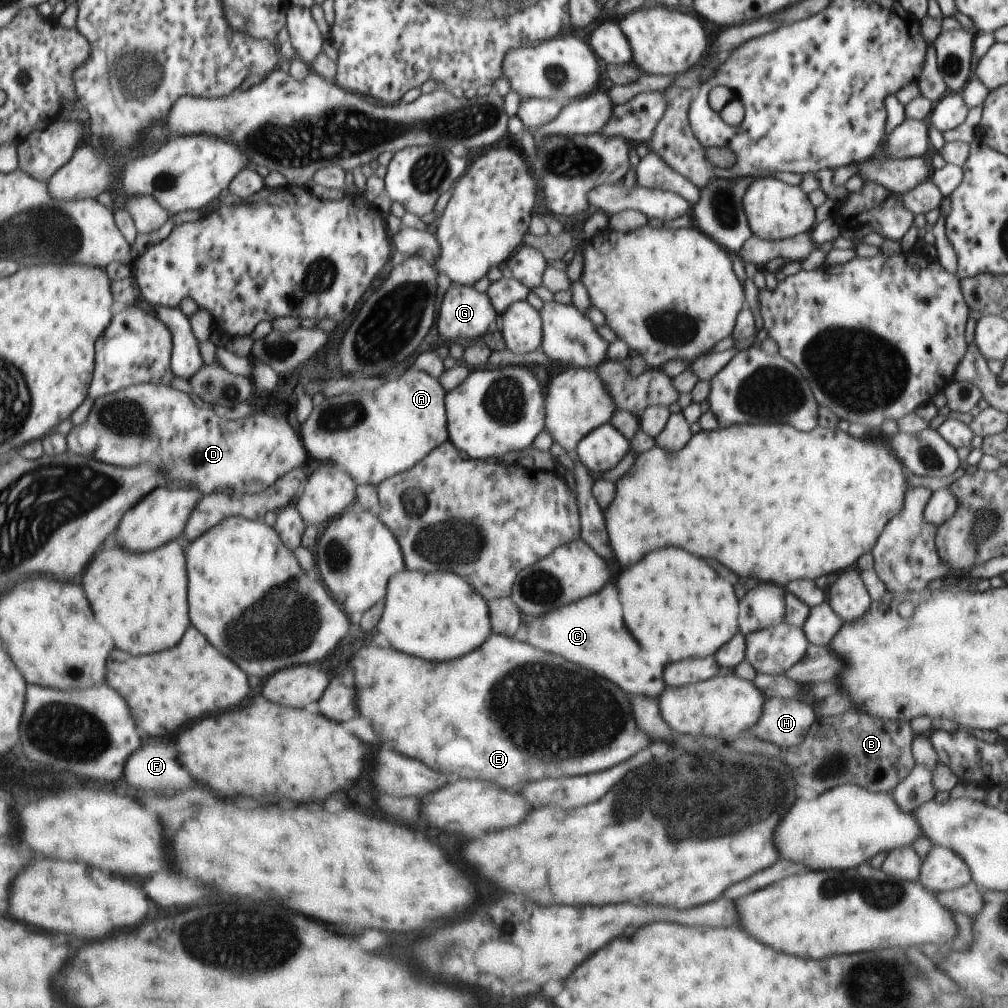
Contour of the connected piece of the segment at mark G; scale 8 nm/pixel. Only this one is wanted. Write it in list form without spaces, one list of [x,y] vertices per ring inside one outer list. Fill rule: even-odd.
[[[467,285],[449,286],[441,300],[435,326],[437,335],[444,344],[455,340],[460,343],[470,343],[473,342],[473,338],[483,336],[493,320],[495,320],[495,310],[487,294],[479,294],[473,287]]]

